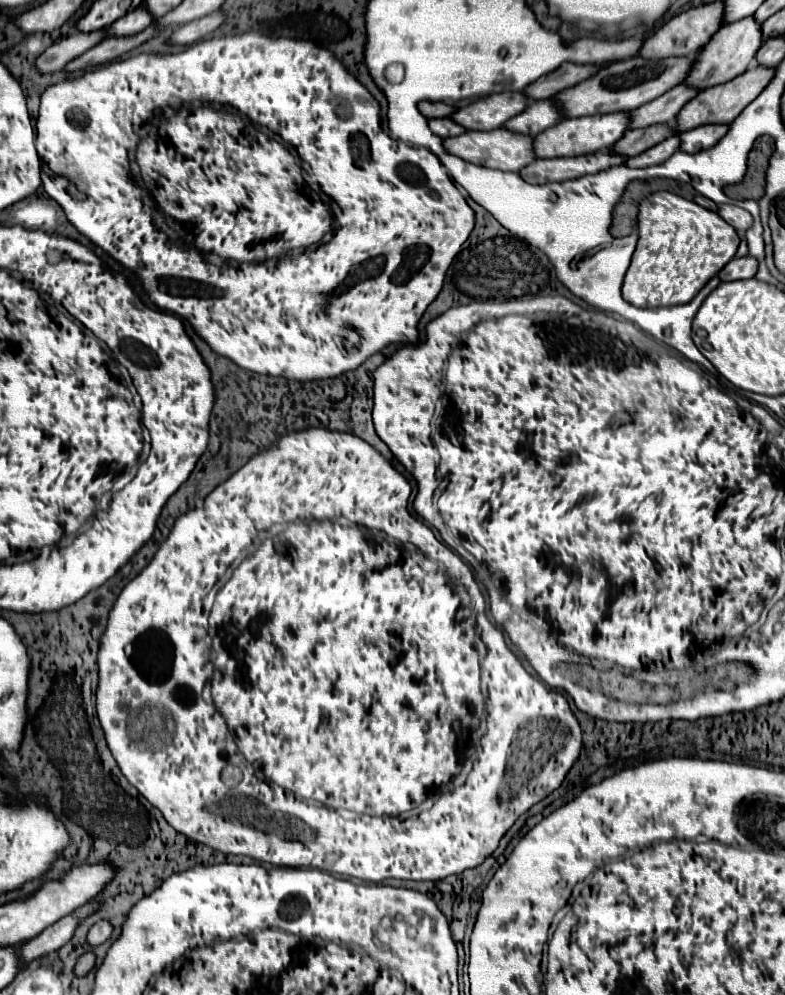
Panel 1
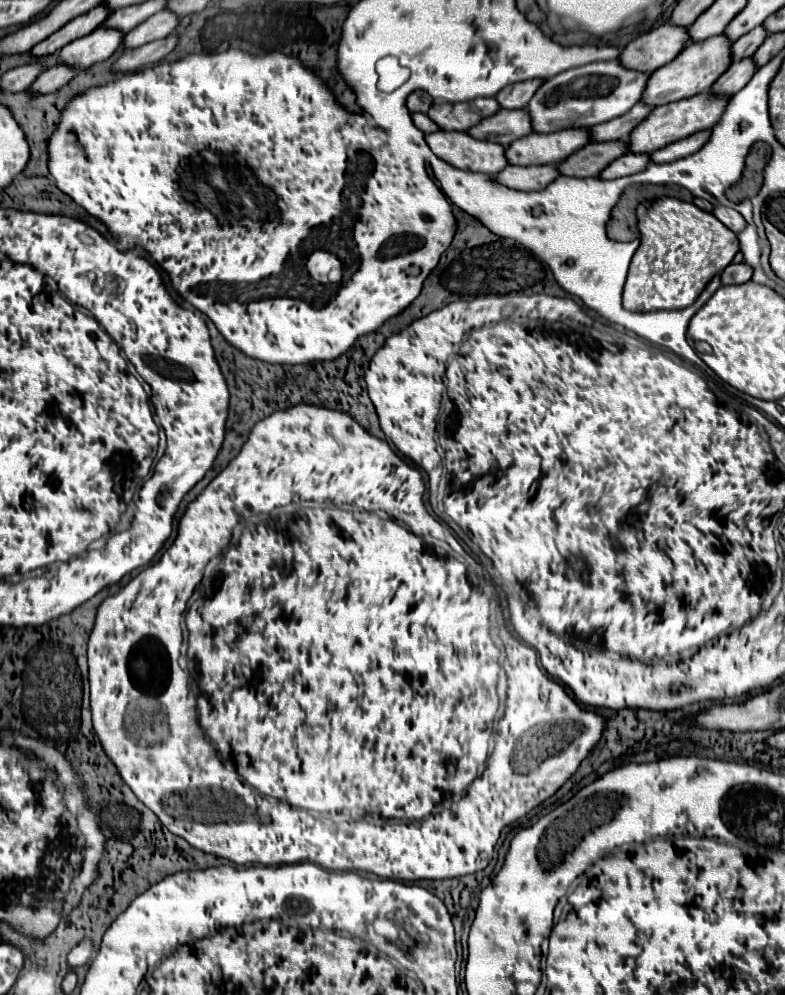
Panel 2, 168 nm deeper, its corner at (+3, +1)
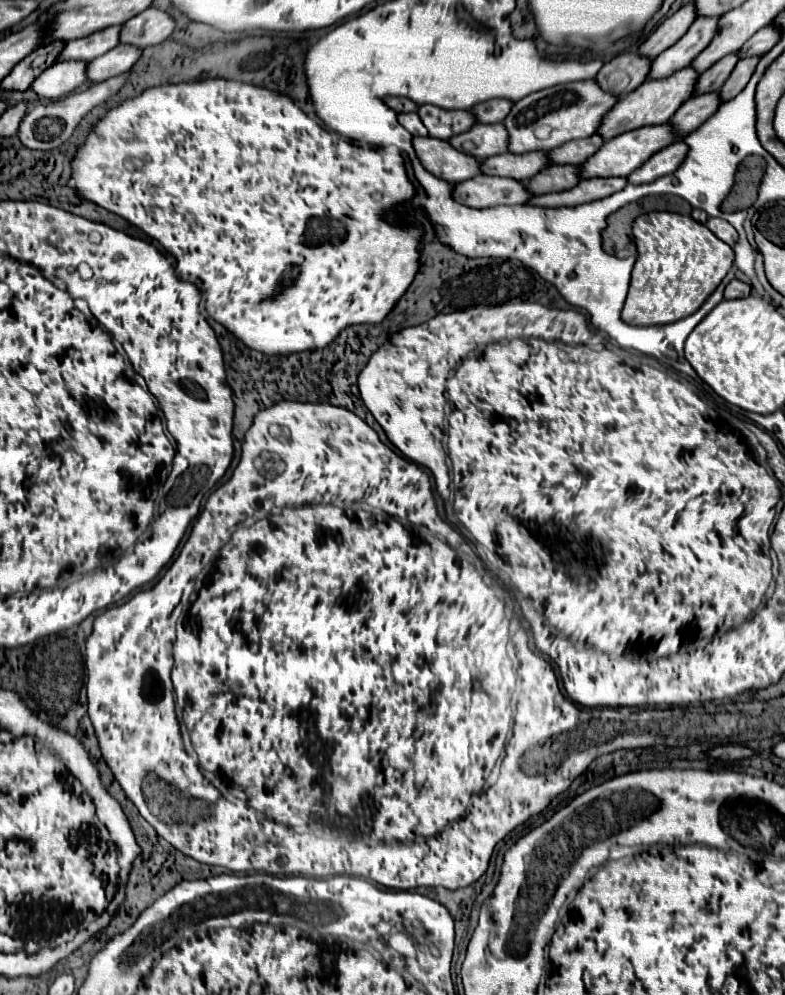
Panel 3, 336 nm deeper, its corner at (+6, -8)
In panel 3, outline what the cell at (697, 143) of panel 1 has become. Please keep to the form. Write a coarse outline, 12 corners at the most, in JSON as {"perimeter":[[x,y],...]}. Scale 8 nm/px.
{"perimeter":[[685,142],[653,154],[629,182],[645,184],[673,174],[689,152]]}

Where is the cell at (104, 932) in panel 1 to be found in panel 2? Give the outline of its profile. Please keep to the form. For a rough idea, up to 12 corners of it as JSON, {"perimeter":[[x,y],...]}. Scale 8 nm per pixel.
{"perimeter":[[78,943],[68,953],[68,967],[76,969],[90,961],[92,943]]}

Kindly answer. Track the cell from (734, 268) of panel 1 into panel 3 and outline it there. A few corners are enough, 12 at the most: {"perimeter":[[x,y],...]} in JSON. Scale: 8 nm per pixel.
{"perimeter":[[741,280],[725,286],[725,298],[743,298],[751,294],[751,286]]}

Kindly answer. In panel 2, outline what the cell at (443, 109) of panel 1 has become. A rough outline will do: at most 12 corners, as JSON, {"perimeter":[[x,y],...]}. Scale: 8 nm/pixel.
{"perimeter":[[410,93],[406,107],[410,113],[428,113],[432,97]]}

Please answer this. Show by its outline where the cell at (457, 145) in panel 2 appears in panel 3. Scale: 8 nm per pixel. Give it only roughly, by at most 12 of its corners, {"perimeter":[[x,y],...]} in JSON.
{"perimeter":[[413,138],[421,164],[441,180],[465,182],[481,160],[447,140]]}

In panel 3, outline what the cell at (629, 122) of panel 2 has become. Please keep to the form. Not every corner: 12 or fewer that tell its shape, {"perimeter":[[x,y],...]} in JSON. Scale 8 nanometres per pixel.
{"perimeter":[[601,134],[551,150],[551,164],[583,164],[603,144]]}

